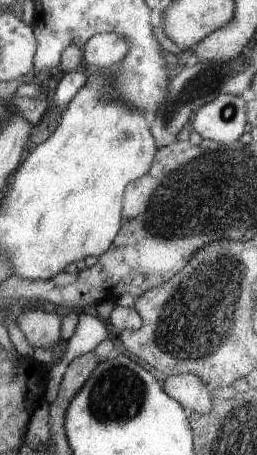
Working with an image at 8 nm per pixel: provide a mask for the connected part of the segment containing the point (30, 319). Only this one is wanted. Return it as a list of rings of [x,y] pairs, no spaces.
[[[27,309],[16,319],[27,344],[34,348],[55,348],[60,336],[60,319],[56,313],[41,309]]]

